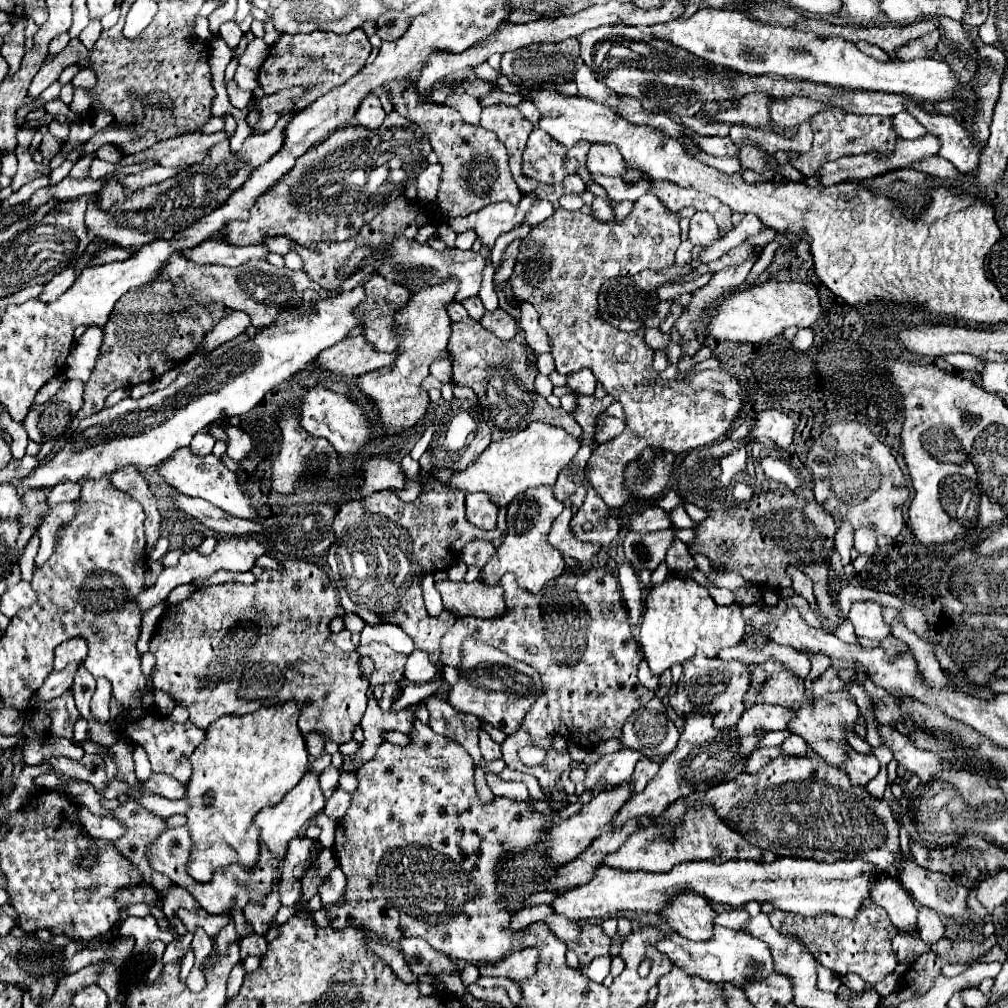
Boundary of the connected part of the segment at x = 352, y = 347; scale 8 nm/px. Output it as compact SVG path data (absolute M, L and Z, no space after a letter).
M362 335L358 337L346 337L342 339L338 345L322 351L316 357L316 365L340 373L340 375L348 375L348 377L360 377L364 373L376 371L380 367L392 365L396 361L398 353L380 353L372 347L370 341L366 341Z

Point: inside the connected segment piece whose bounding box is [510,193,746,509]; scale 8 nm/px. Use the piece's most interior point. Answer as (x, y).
(563, 262)

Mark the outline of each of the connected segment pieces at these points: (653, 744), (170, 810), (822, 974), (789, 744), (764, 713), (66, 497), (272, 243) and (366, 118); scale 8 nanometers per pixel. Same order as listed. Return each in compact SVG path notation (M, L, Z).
M654 697L626 721L620 741L628 749L638 749L646 757L654 757L668 755L676 747L678 737L680 733L668 719L664 703Z
M148 795L148 797L142 797L138 801L142 807L146 807L148 811L160 815L160 817L172 817L176 813L186 813L188 811L188 799L182 797L182 799L166 799L166 797L160 797L160 795Z
M816 961L816 973L818 973L818 987L820 987L820 989L838 991L840 979L838 979L830 969L826 969L820 961Z
M798 735L788 737L780 747L782 747L782 751L784 751L786 755L796 755L796 757L806 757L806 755L808 755L808 745L806 745L806 741L804 741L802 737L798 737Z
M770 703L750 705L742 713L736 731L738 735L750 735L758 729L766 729L766 731L788 729L792 719L794 719L794 709L786 709L782 705L770 705Z
M62 481L50 489L50 507L60 501L74 501L80 497L80 483Z
M270 237L264 245L272 251L272 253L280 253L280 255L286 255L288 251L292 251L292 239L288 239L288 237Z
M370 93L358 107L356 111L356 121L368 129L374 129L376 125L380 125L384 121L384 109L378 101L378 95L376 93Z

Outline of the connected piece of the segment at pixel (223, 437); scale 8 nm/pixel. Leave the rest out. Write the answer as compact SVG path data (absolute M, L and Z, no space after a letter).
M222 417L220 421L214 421L214 425L210 425L206 431L208 431L208 435L212 435L216 441L228 441L228 435L226 435L226 431L224 431L224 421L226 421L226 417Z

